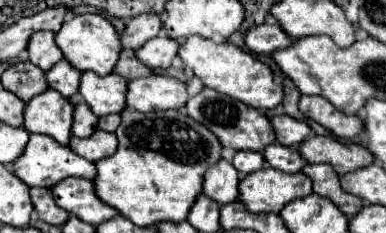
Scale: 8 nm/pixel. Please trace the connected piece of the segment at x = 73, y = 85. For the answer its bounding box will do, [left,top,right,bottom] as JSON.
[46,59,82,97]

